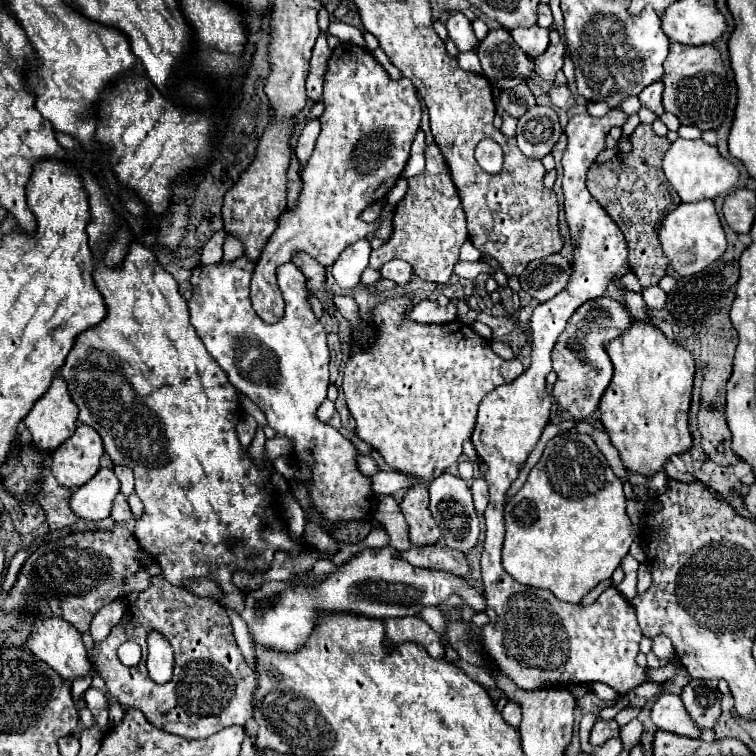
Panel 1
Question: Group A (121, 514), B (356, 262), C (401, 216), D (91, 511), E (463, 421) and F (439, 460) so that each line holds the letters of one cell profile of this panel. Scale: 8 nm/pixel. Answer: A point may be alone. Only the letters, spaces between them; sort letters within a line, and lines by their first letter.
A
B
C
D
E F

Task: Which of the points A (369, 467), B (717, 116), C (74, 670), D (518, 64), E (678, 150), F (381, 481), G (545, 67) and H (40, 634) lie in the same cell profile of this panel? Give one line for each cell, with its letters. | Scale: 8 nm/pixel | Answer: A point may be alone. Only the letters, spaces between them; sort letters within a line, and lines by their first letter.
A
B
C H
D
E
F
G

